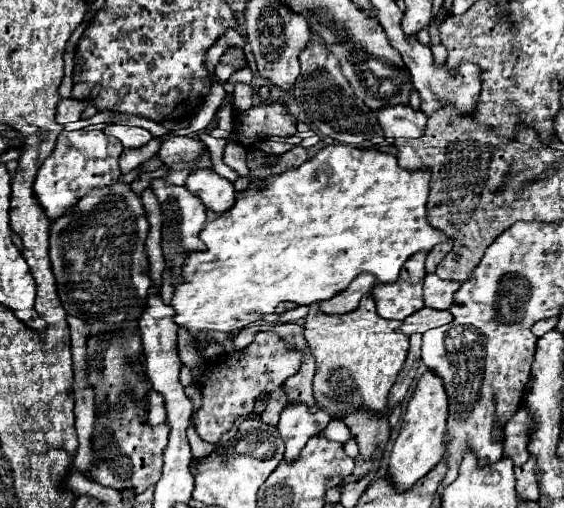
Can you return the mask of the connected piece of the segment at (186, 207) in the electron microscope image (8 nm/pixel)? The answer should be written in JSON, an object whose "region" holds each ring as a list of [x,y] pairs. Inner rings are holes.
{"region":[[[155,179],[151,183],[159,203],[161,203],[161,217],[163,217],[163,227],[161,227],[161,249],[163,249],[163,257],[165,257],[165,265],[171,271],[171,279],[173,279],[173,287],[177,289],[179,285],[183,285],[183,263],[189,257],[191,251],[201,251],[205,249],[203,241],[199,239],[199,231],[205,225],[205,205],[193,195],[189,193],[189,189],[185,189],[185,185],[173,185],[173,183],[165,183],[161,179]]]}

